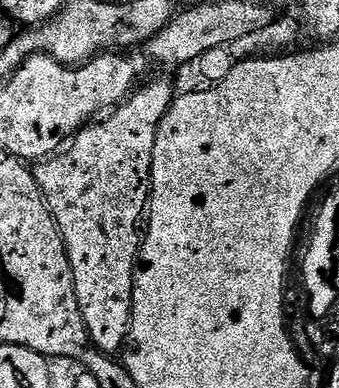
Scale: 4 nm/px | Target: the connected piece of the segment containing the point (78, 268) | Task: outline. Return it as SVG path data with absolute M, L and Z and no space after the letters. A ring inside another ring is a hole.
M152 79L145 87L137 86L105 123L89 123L63 153L34 167L40 192L66 245L88 338L93 347L110 356L123 352L130 329L132 290L142 246L141 223L152 189L152 154L162 117L173 101L174 90L168 79Z

